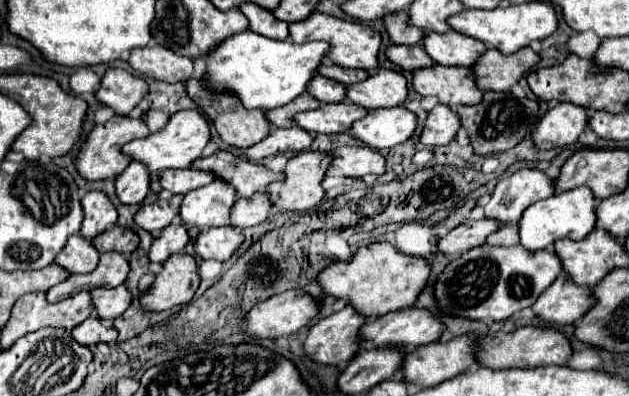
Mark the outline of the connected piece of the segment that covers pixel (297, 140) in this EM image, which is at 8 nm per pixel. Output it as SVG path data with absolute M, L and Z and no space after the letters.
M299 126L291 128L271 128L269 134L251 148L245 150L247 160L261 160L267 156L275 156L279 152L303 152L309 148L313 138Z

